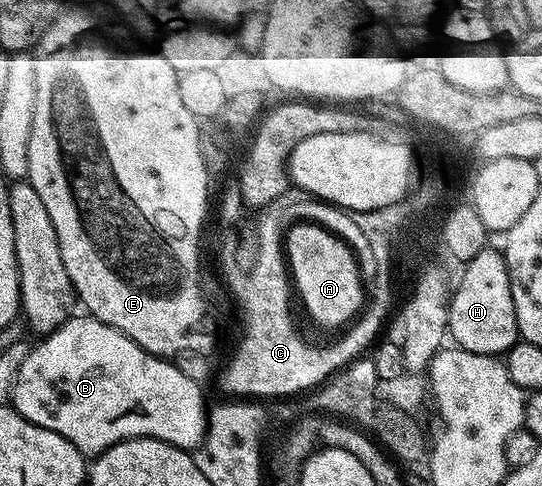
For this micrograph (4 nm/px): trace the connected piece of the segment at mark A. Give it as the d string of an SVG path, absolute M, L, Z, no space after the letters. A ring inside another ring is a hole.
M293 224L284 237L284 257L297 300L302 300L307 315L316 324L326 329L345 326L363 308L362 275L354 252L343 238L334 236L321 224Z

